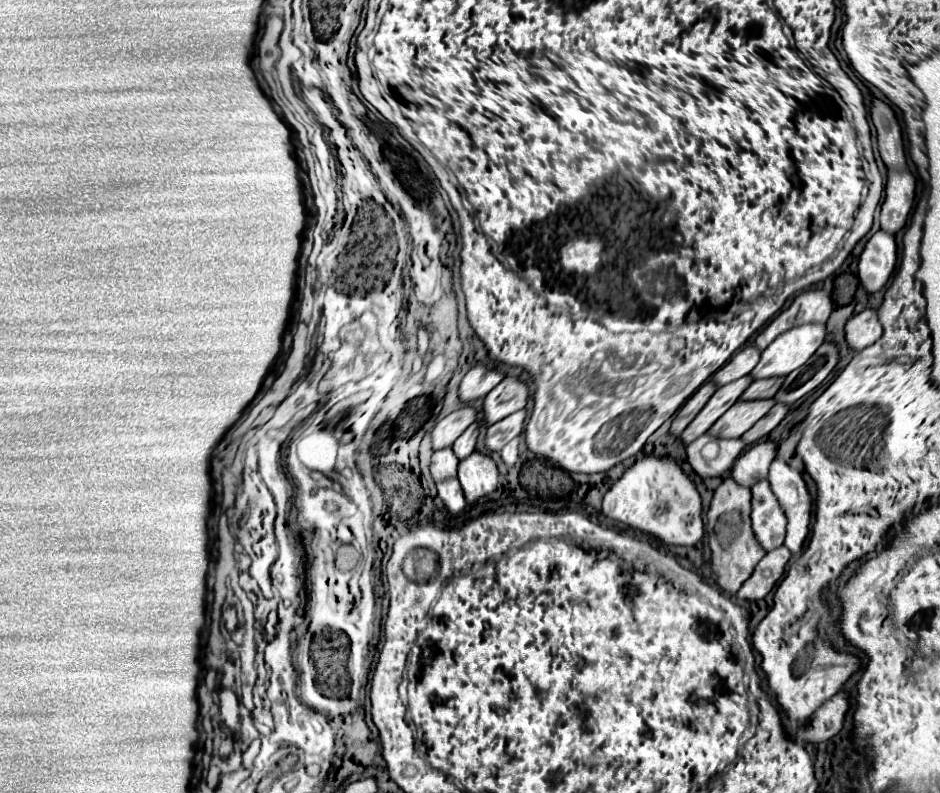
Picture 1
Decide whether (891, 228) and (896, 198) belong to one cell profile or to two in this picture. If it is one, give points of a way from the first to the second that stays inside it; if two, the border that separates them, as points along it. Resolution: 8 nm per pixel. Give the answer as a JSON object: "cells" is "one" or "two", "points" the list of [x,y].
{"cells":"one","points":[[885,217]]}

